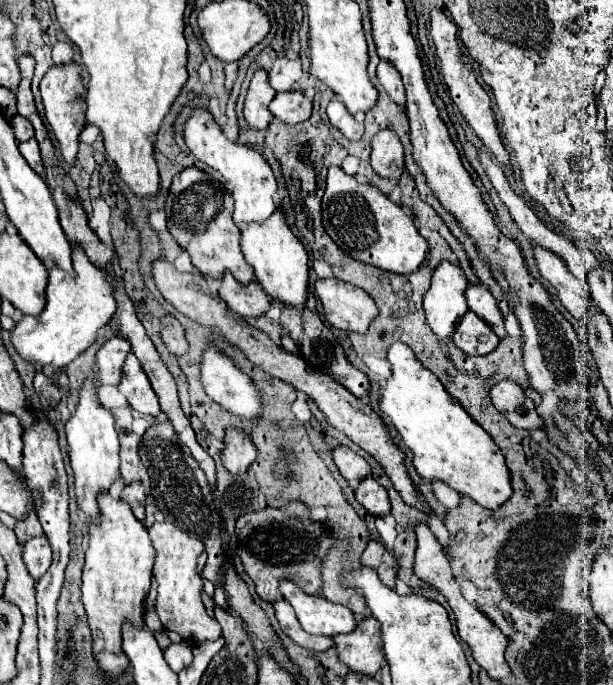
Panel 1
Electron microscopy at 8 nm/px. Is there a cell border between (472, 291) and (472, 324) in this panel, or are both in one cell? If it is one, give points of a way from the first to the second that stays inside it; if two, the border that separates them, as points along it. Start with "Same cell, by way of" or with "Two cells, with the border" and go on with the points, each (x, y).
Two cells, with the border (469, 310), (475, 312), (483, 322), (486, 322), (500, 339)

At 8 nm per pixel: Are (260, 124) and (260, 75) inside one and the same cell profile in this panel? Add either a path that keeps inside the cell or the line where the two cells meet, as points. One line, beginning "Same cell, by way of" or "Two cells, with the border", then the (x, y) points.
Same cell, by way of (255, 101)

